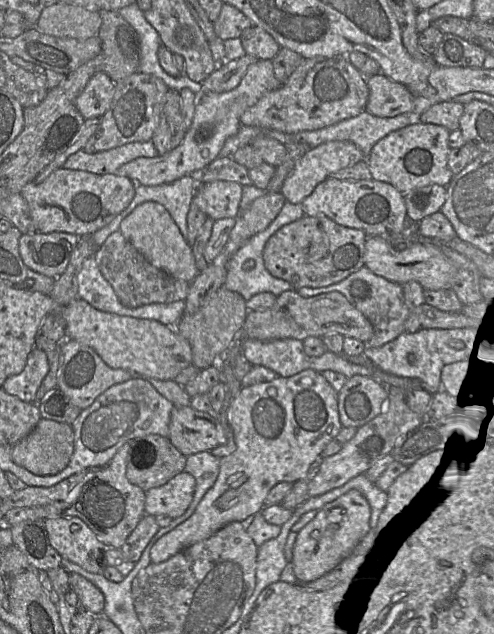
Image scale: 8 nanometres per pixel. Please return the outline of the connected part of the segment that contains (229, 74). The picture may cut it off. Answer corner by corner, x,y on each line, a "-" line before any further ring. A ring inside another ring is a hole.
246,54
236,60
224,62
201,83
203,92
222,93
234,89
248,67
256,61
255,57

